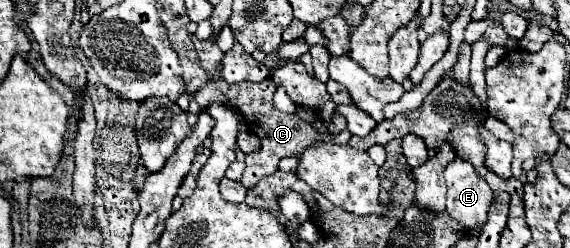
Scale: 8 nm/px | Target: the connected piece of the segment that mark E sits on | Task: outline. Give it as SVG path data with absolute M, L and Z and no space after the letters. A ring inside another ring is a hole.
M456 158L446 166L446 212L460 222L466 230L484 224L488 208L494 200L492 188L486 180L474 170L468 160Z

